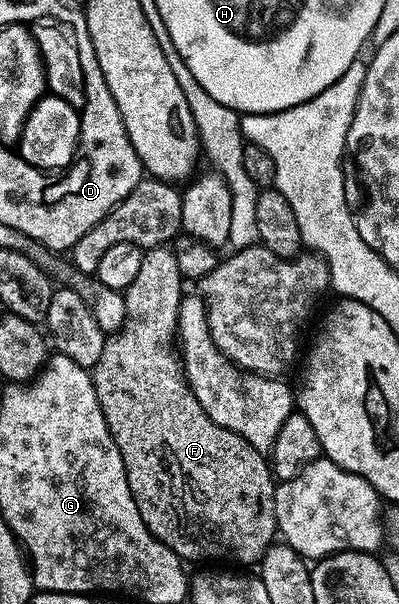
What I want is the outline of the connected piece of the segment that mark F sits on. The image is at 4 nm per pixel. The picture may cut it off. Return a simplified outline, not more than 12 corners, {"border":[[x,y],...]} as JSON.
{"border":[[143,250],[92,368],[142,523],[181,562],[277,540],[269,458],[206,415],[182,276]]}

